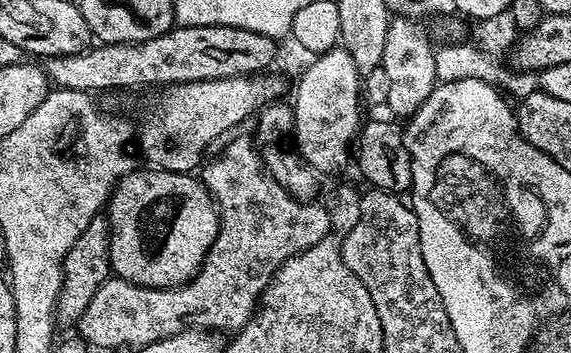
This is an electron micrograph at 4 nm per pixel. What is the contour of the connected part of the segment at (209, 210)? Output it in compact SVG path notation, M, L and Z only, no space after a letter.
M143 166L140 172L133 170L120 178L105 205L105 219L109 229L110 271L118 279L142 288L177 288L192 280L219 233L219 209L202 179L195 174L170 172L154 166Z

